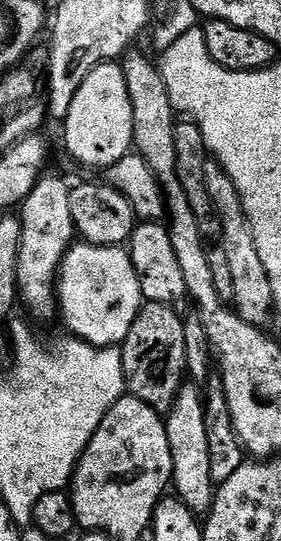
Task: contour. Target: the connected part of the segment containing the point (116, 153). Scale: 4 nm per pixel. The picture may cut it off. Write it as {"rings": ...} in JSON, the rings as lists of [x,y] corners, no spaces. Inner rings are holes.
{"rings":[[[120,62],[101,63],[79,85],[75,101],[63,120],[65,147],[77,163],[85,167],[108,169],[133,147],[133,118],[131,117],[131,96],[127,93],[127,81]]]}

